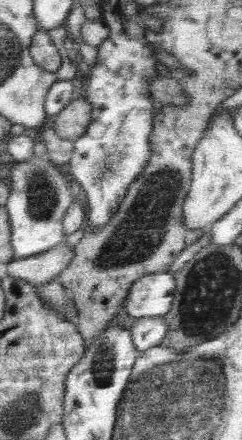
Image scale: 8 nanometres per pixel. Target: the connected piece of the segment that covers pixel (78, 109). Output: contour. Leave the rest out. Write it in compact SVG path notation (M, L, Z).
M86 97L76 99L54 118L54 127L62 138L77 141L91 129L93 112L94 105Z

